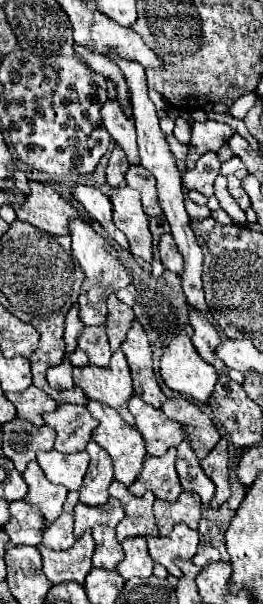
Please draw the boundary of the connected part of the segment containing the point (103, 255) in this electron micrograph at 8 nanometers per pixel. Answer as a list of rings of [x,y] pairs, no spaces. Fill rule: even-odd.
[[[76,218],[74,222],[70,222],[70,236],[72,236],[72,254],[80,262],[82,270],[86,274],[86,280],[82,284],[82,294],[78,298],[80,318],[84,322],[84,326],[98,326],[106,320],[108,296],[120,288],[126,288],[130,284],[130,276],[128,276],[126,268],[122,266],[118,252],[108,244],[108,240],[104,236],[94,232],[94,228],[90,224],[86,224],[86,220]]]

